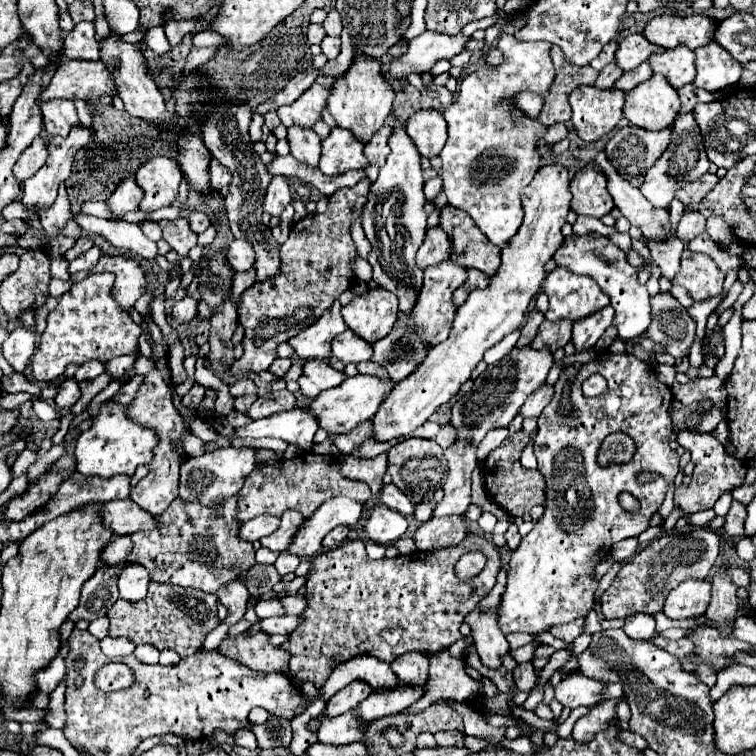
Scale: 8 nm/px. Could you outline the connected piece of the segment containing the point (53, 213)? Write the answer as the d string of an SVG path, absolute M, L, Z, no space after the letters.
M65 186L59 188L59 196L55 198L55 202L45 208L39 210L39 218L43 224L43 230L47 232L47 236L55 236L59 234L59 230L71 220L71 208L69 208L69 196L65 192Z

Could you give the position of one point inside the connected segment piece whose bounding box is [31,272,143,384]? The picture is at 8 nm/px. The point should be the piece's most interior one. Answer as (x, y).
(87, 324)

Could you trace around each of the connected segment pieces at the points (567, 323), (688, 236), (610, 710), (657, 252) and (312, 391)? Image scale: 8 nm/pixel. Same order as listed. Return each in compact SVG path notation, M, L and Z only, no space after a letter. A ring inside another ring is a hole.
M545 320L541 324L541 328L539 328L539 334L531 342L531 346L539 348L539 346L547 344L555 352L557 348L563 348L571 340L571 328L573 328L571 320L561 320L561 322L549 322L549 320Z
M695 210L685 212L683 218L681 218L681 222L679 222L679 228L677 228L679 238L683 238L685 242L689 242L697 234L701 234L701 232L705 232L705 218L699 212L695 212Z
M621 698L603 700L601 704L593 706L587 716L577 720L577 724L572 730L573 738L585 742L585 740L591 738L591 734L597 734L597 732L605 730L609 726L609 722L613 722L617 718L617 704L619 702L621 702Z
M667 236L663 240L645 240L645 246L649 248L653 264L659 266L661 274L667 280L673 280L673 274L679 270L679 258L685 250L683 242L677 236Z
M313 360L313 362L305 362L303 376L299 378L299 386L301 386L301 392L313 400L323 390L335 388L337 384L341 384L345 378L347 376L343 372L331 368L325 360Z

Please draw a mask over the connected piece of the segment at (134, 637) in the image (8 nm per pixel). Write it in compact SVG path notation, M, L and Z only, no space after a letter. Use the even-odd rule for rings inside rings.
M149 584L147 598L127 602L119 598L109 610L109 636L127 638L133 644L151 644L157 650L175 650L181 658L195 654L205 636L221 622L217 618L217 596L173 584Z

